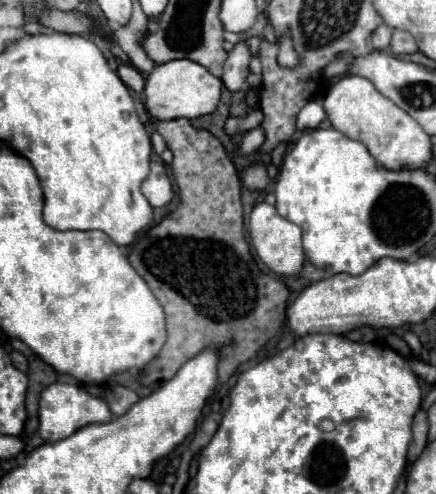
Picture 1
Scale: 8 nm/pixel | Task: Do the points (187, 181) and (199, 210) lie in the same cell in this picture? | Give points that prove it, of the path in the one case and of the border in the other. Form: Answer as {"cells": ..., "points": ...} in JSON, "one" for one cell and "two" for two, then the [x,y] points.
{"cells":"one","points":[[200,195]]}

